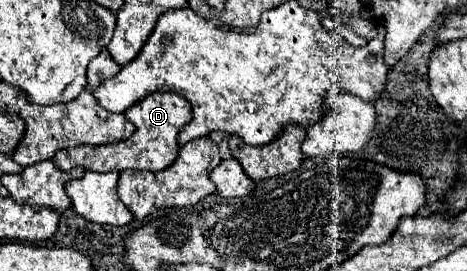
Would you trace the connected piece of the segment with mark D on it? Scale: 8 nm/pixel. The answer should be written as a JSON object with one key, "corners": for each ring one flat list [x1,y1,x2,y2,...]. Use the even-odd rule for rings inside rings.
{"corners":[[157,91,153,95,147,95,139,103,131,105,125,111,125,117,133,121,133,125,137,127,129,139,123,139,119,143,109,143,109,145,79,145,79,147,57,151,53,159,57,167,63,171,69,171,81,165,89,171,99,171,99,173,107,173,113,169,117,171,125,171,125,169,161,171,169,167,177,157,177,151,179,151,177,133,187,123,187,119,191,119,191,105,187,99,183,99,181,95,173,91]]}

